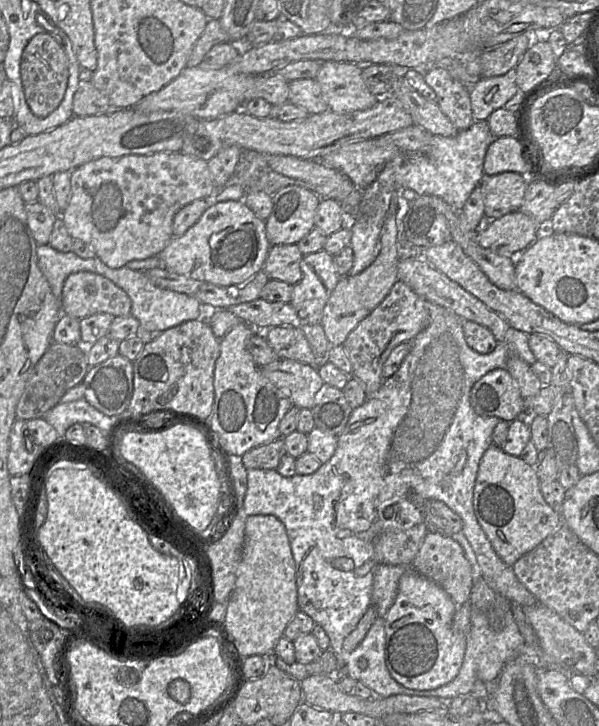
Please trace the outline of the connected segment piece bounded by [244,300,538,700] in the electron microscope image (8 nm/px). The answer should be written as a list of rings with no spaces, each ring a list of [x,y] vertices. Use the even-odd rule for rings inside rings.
[[[427,300],[426,308],[429,312],[428,325],[420,333],[418,333],[412,340],[411,349],[403,359],[398,370],[389,378],[384,379],[379,390],[371,394],[371,396],[369,396],[362,405],[360,405],[359,407],[352,411],[345,428],[343,429],[341,434],[337,436],[337,447],[329,461],[323,463],[319,467],[319,469],[312,474],[308,475],[295,474],[294,476],[291,477],[284,477],[274,469],[247,469],[247,490],[244,497],[244,510],[247,515],[273,515],[284,524],[290,542],[292,555],[295,561],[296,586],[298,591],[299,610],[309,615],[314,620],[315,624],[320,625],[325,630],[331,641],[330,649],[333,650],[333,652],[338,658],[339,668],[343,665],[347,666],[351,677],[355,679],[357,682],[362,682],[365,686],[371,689],[373,691],[374,696],[378,698],[387,698],[389,696],[395,695],[409,695],[423,697],[438,697],[444,700],[452,700],[457,696],[471,693],[473,690],[474,683],[478,680],[483,681],[484,683],[495,683],[501,671],[503,670],[507,663],[514,660],[521,654],[526,654],[526,644],[524,642],[522,635],[520,634],[518,626],[516,625],[512,611],[508,611],[505,614],[505,626],[503,628],[502,633],[498,636],[492,636],[485,631],[483,626],[478,627],[477,630],[475,625],[475,615],[471,608],[471,627],[467,635],[467,646],[464,655],[464,660],[457,676],[451,682],[434,690],[419,691],[406,688],[391,677],[385,661],[385,647],[386,647],[385,617],[397,597],[400,577],[408,569],[408,567],[411,566],[378,564],[376,561],[374,546],[377,537],[382,533],[400,532],[403,530],[410,529],[413,526],[424,522],[423,513],[419,510],[417,506],[415,506],[410,500],[408,500],[408,494],[416,493],[423,499],[441,501],[444,504],[446,504],[452,511],[459,515],[463,522],[462,532],[448,536],[452,537],[462,547],[465,557],[467,558],[472,567],[474,582],[480,578],[484,579],[485,582],[497,593],[507,598],[510,602],[516,603],[521,607],[532,606],[538,602],[535,596],[531,594],[518,580],[514,573],[513,566],[504,563],[496,554],[488,537],[486,536],[485,532],[483,531],[482,527],[480,526],[477,520],[473,506],[474,486],[478,474],[479,464],[486,450],[491,445],[493,445],[492,441],[493,430],[502,419],[494,416],[478,415],[471,406],[470,391],[473,385],[488,372],[497,368],[505,368],[506,362],[511,353],[515,353],[530,365],[535,363],[537,359],[529,346],[529,334],[523,331],[519,331],[513,327],[510,327],[506,332],[505,340],[503,342],[498,342],[496,348],[492,352],[488,354],[480,354],[474,349],[472,349],[470,346],[468,346],[465,340],[463,332],[464,319],[462,319],[451,309],[445,308],[443,306],[440,306],[436,303]],[[371,605],[375,607],[375,610],[377,612],[376,621],[373,623],[367,635],[355,650],[353,650],[352,652],[344,651],[343,650],[344,639],[357,627],[359,621],[362,619],[362,617],[364,616],[364,614]],[[360,657],[365,657],[368,661],[368,666],[365,670],[361,670],[358,666],[358,660]]]

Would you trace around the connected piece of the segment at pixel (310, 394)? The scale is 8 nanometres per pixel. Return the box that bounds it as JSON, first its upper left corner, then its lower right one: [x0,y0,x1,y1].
[258,358,325,408]

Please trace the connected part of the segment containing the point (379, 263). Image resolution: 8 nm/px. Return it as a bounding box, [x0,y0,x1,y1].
[321,196,401,346]

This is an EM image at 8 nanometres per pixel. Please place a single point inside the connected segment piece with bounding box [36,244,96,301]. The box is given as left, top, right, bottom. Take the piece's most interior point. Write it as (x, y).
(56, 266)

